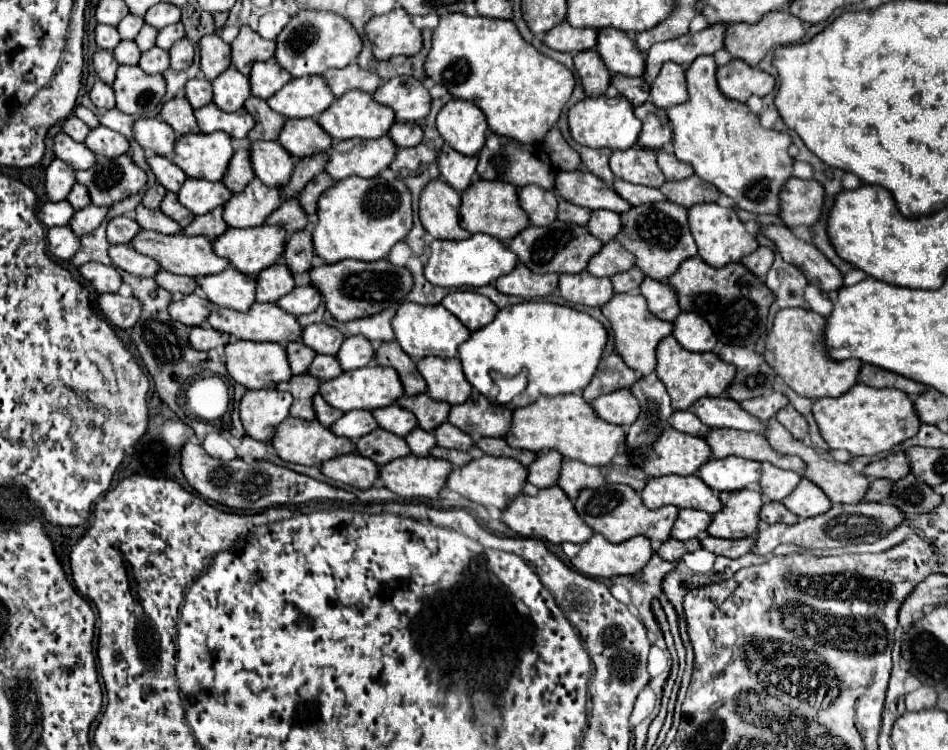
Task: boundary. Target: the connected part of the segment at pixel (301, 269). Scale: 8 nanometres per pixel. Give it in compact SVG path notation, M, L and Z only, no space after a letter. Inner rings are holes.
M310 230L294 232L286 244L284 260L294 274L310 272L314 258L314 242L310 240Z

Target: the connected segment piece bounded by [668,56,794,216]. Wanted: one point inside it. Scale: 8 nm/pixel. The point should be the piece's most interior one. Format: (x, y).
(723, 140)

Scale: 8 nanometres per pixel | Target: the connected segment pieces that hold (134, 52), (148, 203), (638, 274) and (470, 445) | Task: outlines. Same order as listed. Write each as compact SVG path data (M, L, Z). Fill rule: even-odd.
M120 40L120 44L114 48L114 58L118 64L138 64L140 60L140 50L134 40Z
M154 184L154 186L146 192L142 204L144 204L146 208L160 208L164 196L166 196L166 188L162 188L160 184Z
M632 268L628 272L620 272L620 274L612 276L614 292L638 292L644 278L646 276L644 276L644 272L640 268Z
M444 422L440 424L436 430L436 440L438 440L438 446L444 446L444 448L456 448L456 450L474 450L474 440L472 436L468 436L466 432L462 432L460 428L456 428L454 424L450 422Z

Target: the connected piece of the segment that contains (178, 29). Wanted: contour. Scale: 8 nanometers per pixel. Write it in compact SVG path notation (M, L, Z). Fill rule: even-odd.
M178 22L178 24L166 26L166 28L162 28L162 30L158 32L156 44L158 44L160 48L164 48L164 50L170 50L172 44L176 44L176 42L182 40L182 38L186 38L186 30L184 30L184 24Z

